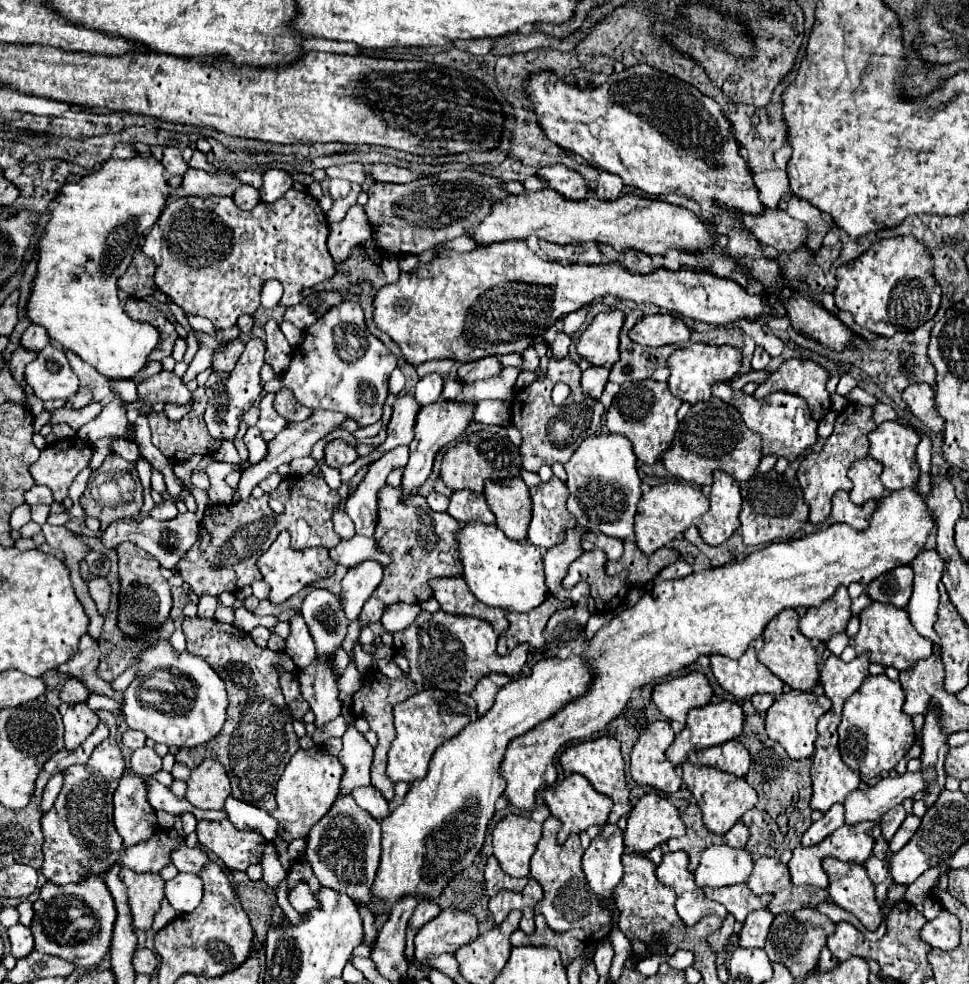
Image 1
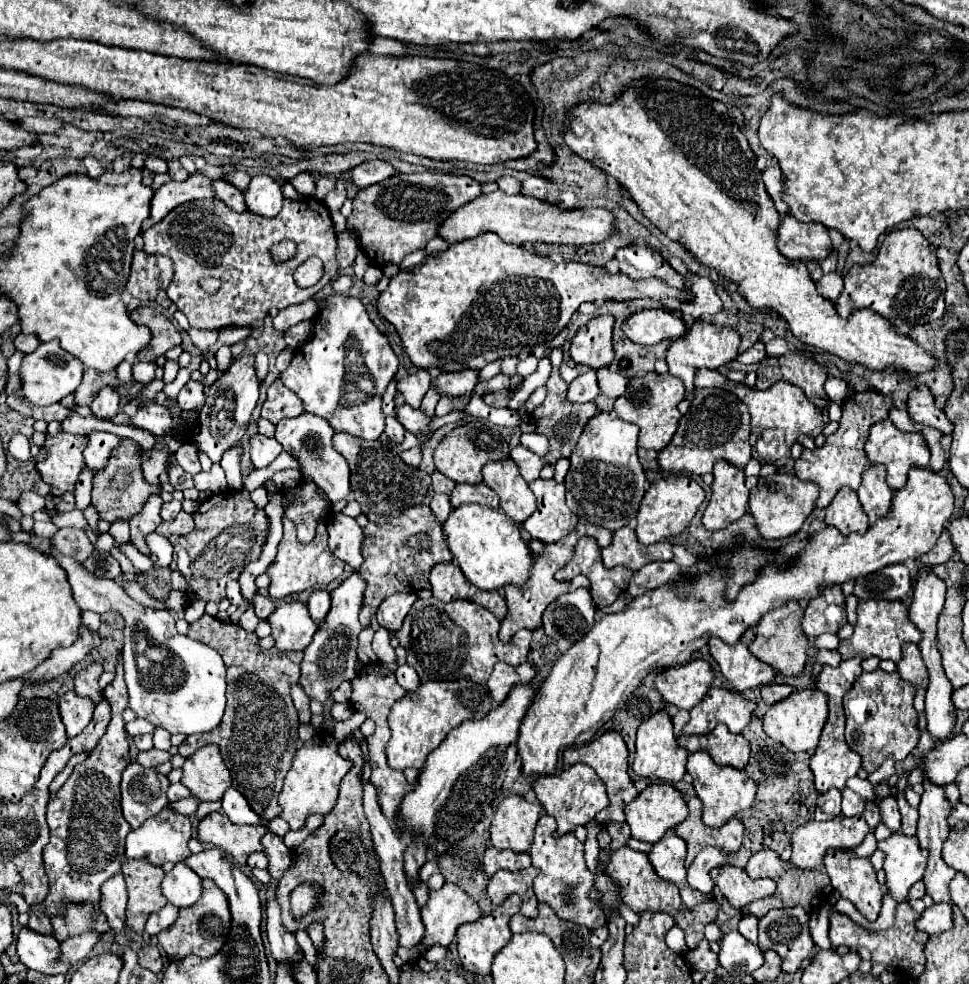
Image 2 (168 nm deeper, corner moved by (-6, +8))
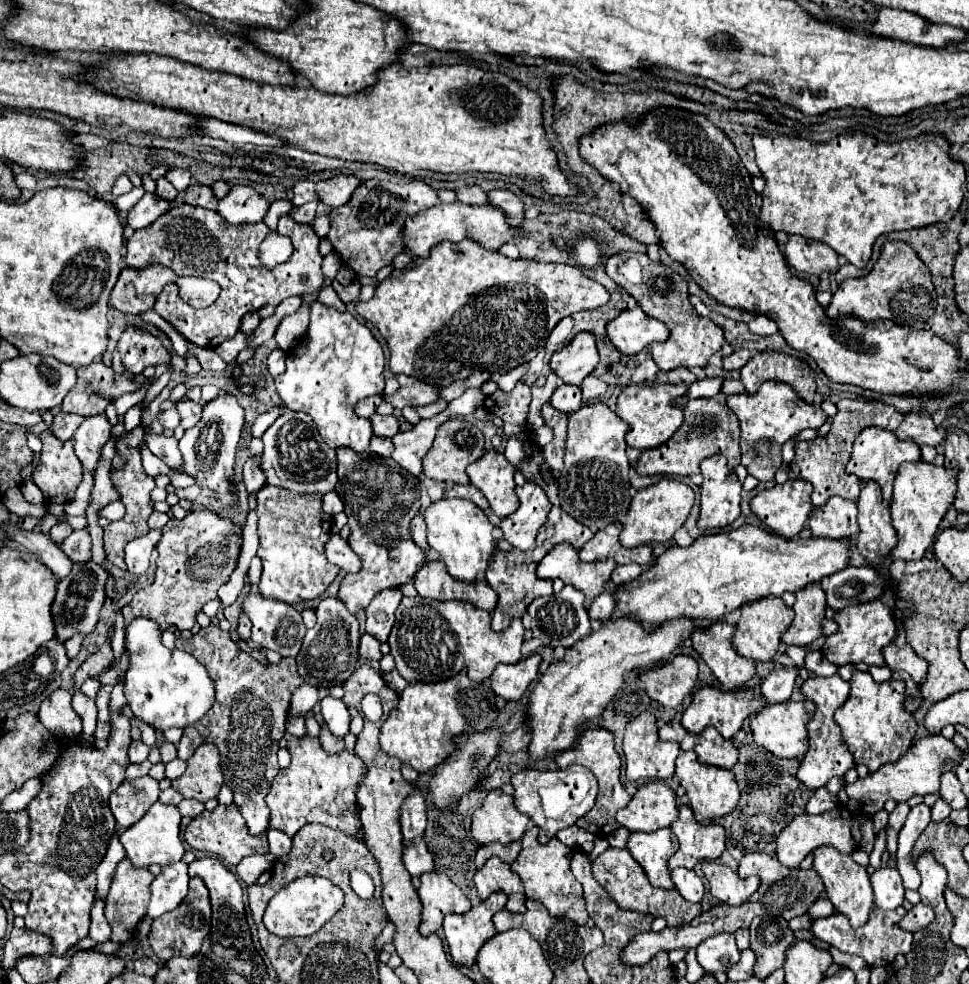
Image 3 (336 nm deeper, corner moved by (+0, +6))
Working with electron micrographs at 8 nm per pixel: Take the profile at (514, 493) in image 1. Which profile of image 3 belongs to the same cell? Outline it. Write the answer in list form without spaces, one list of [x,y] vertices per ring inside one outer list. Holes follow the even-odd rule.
[[[487,450],[479,462],[467,466],[471,484],[477,486],[491,504],[491,510],[505,518],[519,508],[519,498],[515,494],[513,474],[515,468],[497,450]]]

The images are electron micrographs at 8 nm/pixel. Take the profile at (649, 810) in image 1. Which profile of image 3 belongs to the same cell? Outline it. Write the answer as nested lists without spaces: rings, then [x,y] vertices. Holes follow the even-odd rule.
[[[647,782],[639,786],[629,806],[619,810],[617,822],[629,832],[655,832],[671,826],[677,816],[675,792],[663,782]]]

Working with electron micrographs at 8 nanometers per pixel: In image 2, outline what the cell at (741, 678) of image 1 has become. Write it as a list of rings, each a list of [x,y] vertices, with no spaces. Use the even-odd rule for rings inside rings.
[[[709,640],[709,652],[715,658],[715,662],[721,668],[721,674],[739,690],[747,688],[759,688],[763,684],[773,682],[775,672],[769,668],[769,664],[757,660],[749,652],[749,644],[739,640],[737,644],[729,646],[723,640]]]

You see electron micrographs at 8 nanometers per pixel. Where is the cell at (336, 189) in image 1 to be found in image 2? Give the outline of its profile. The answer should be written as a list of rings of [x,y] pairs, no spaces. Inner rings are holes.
[[[321,176],[317,182],[315,182],[315,192],[311,194],[313,198],[317,200],[323,200],[327,196],[327,192],[331,192],[335,188],[335,178],[327,178],[327,176]]]

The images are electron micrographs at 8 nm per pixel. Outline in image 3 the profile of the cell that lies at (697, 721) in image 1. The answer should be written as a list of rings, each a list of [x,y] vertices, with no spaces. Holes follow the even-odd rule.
[[[703,686],[693,694],[691,704],[683,712],[681,724],[691,734],[699,734],[699,732],[703,732],[703,728],[713,726],[713,728],[719,730],[719,734],[723,738],[733,738],[735,732],[741,728],[743,720],[751,714],[757,714],[765,704],[767,704],[765,698],[761,698],[759,690],[755,690],[755,688],[751,688],[751,690],[741,688],[741,690],[735,690],[735,692],[723,692],[723,690],[717,690],[717,688],[711,688],[711,686]]]

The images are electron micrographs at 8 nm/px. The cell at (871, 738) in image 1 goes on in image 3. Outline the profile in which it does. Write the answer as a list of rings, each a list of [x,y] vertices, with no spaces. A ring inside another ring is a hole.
[[[855,672],[849,680],[851,694],[841,708],[835,712],[835,722],[841,728],[843,742],[851,750],[855,764],[865,764],[869,772],[879,770],[883,764],[899,760],[915,740],[917,722],[913,714],[903,710],[905,682],[887,680],[875,682],[869,672]]]

